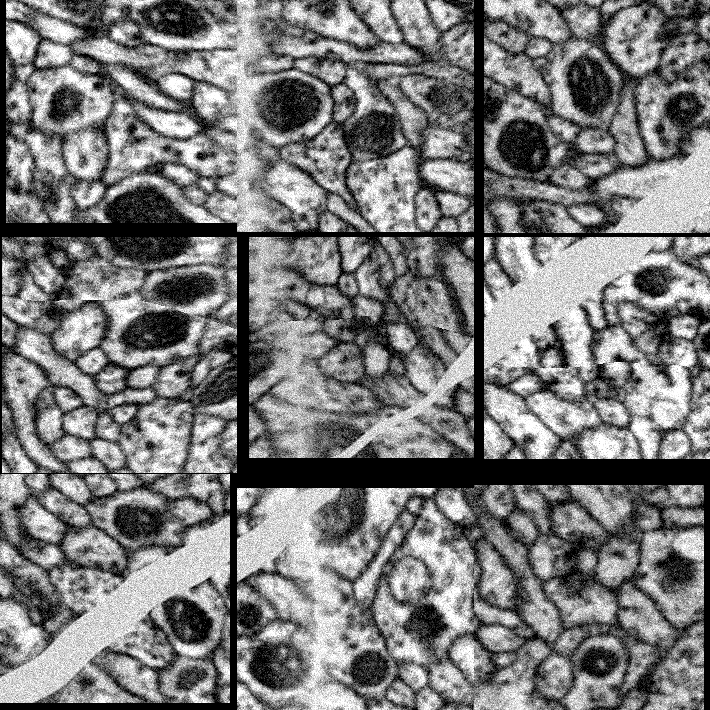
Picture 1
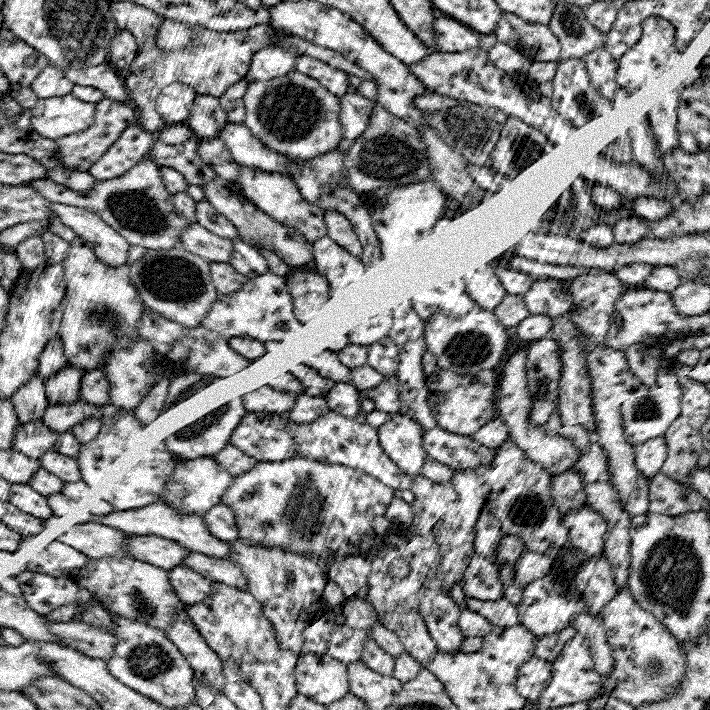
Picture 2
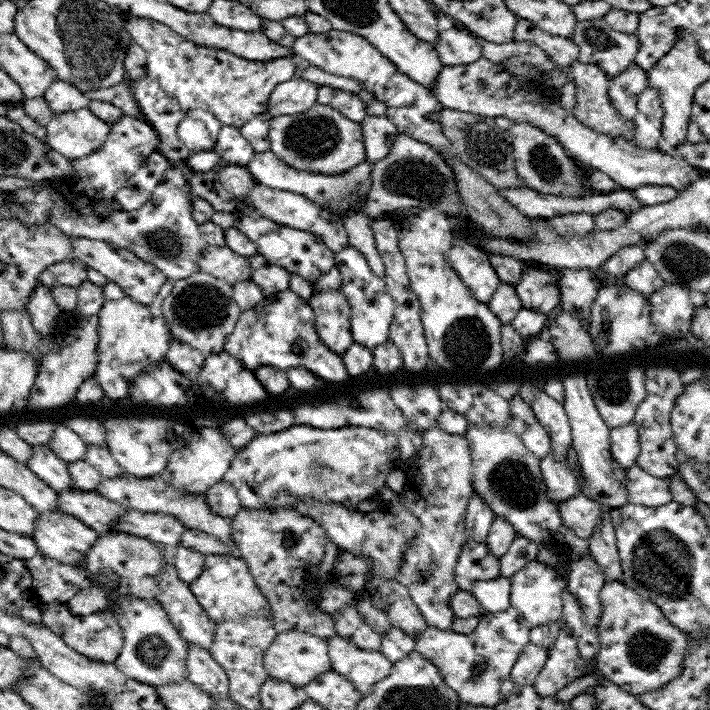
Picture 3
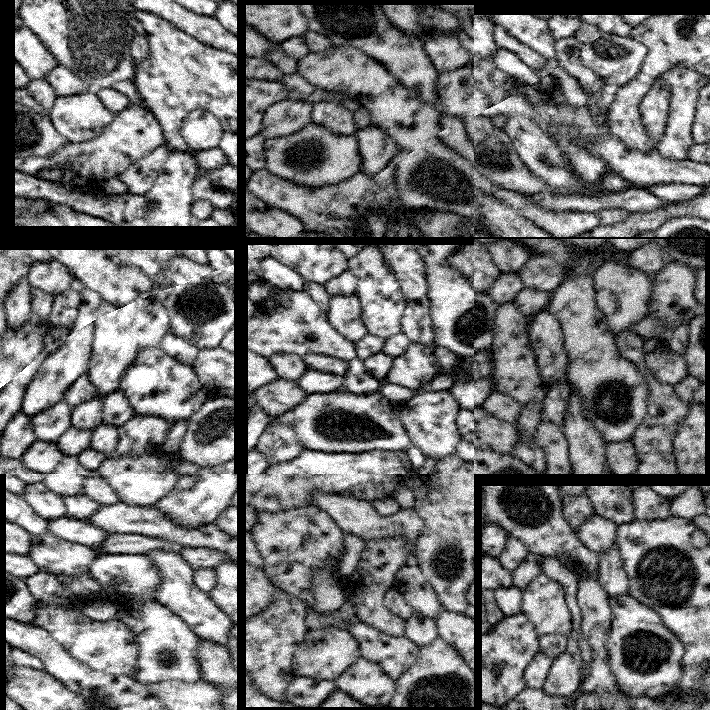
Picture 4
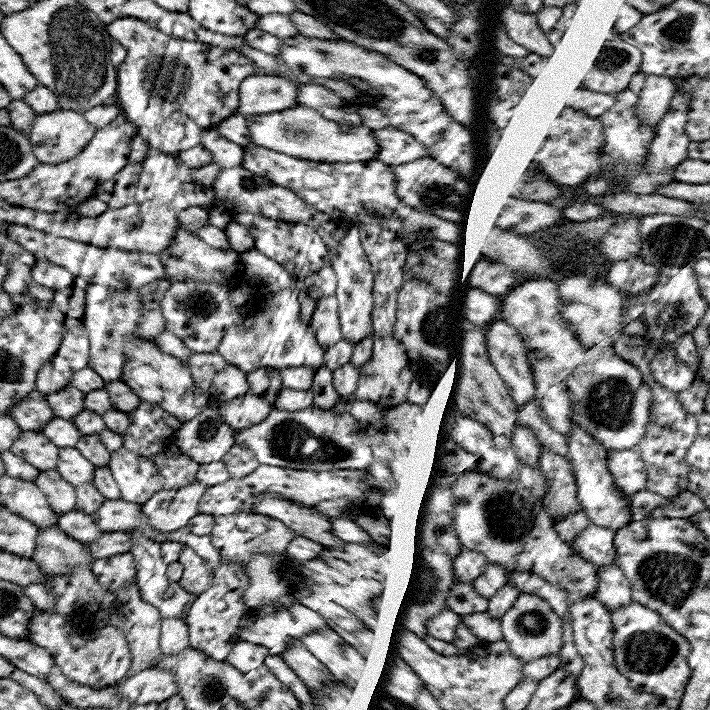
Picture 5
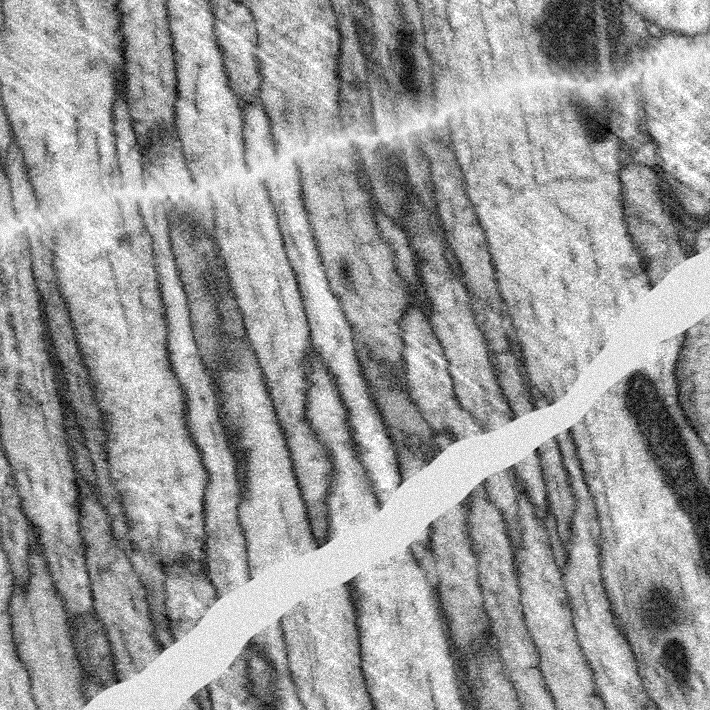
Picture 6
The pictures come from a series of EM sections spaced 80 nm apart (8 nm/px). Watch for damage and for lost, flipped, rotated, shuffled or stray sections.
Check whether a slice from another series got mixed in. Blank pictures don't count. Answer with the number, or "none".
6

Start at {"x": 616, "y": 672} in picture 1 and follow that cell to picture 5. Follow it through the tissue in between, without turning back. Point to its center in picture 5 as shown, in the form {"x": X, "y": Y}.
{"x": 557, "y": 691}

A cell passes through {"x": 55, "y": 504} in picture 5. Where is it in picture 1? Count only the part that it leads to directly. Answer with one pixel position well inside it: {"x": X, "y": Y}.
{"x": 73, "y": 486}

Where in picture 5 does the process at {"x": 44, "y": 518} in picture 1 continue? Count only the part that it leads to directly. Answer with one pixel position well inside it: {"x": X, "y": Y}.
{"x": 3, "y": 529}

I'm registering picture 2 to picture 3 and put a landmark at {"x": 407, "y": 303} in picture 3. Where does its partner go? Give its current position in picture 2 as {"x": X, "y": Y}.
{"x": 404, "y": 316}

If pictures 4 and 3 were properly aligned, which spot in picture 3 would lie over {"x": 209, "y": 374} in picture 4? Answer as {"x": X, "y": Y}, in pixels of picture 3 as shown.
{"x": 208, "y": 385}

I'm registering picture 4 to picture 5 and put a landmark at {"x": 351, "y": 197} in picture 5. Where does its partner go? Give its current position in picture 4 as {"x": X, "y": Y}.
{"x": 365, "y": 201}

